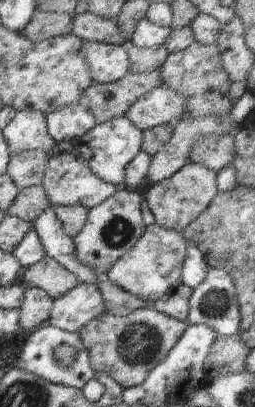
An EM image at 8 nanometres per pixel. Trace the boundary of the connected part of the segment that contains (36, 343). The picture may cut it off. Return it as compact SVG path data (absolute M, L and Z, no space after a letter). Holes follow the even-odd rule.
M51 325L39 328L33 332L29 338L27 338L20 354L20 360L23 360L23 370L28 373L36 374L37 376L40 376L49 382L55 383L56 385L82 389L86 382L95 378L95 372L91 368L89 353L83 346L81 337L77 333L70 333ZM61 345L75 347L78 351L75 360L69 366L61 364L60 360L53 355L56 347Z

